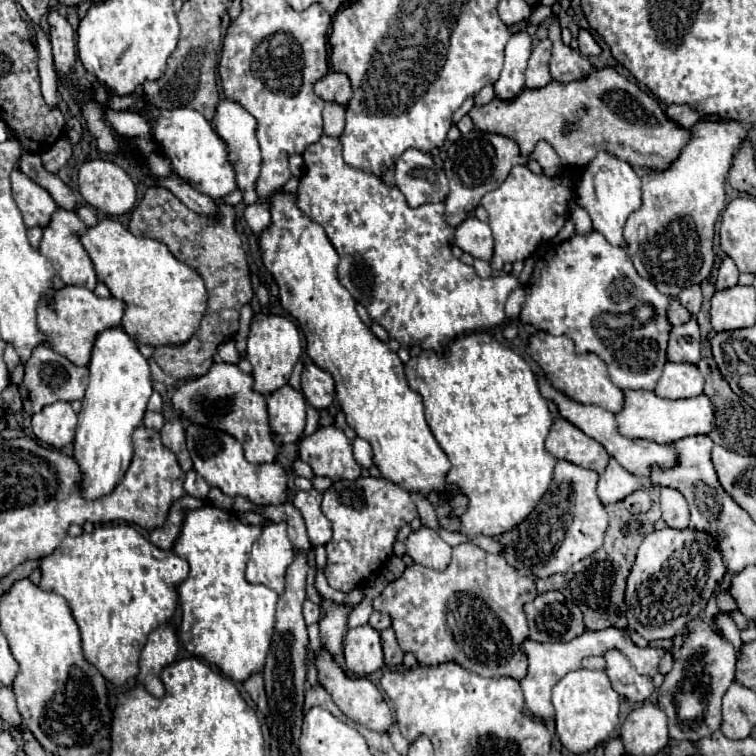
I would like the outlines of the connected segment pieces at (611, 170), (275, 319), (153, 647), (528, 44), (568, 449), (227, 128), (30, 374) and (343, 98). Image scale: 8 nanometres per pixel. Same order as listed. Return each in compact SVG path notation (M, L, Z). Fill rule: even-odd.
M599 151L597 157L583 169L579 187L577 187L579 207L583 207L591 221L593 229L601 233L611 245L625 245L623 241L623 225L635 209L641 205L641 181L631 169L627 161L617 159L615 155L609 155L607 151Z
M257 313L251 321L251 333L247 341L247 359L253 365L253 391L261 395L271 395L273 391L281 389L293 371L293 365L301 357L301 337L293 321L281 315L263 315Z
M169 623L157 627L149 635L147 645L141 651L137 683L143 685L151 695L155 695L155 697L165 695L165 687L163 687L159 675L167 665L171 665L175 661L177 649L179 649L177 637Z
M525 31L511 35L505 45L505 65L501 77L495 83L495 95L501 99L513 99L525 89L525 69L531 55L533 37Z
M557 419L545 441L545 449L555 457L575 463L585 469L593 469L599 475L605 471L609 453L601 443L587 437L581 429L571 425L567 419Z
M223 99L217 105L211 125L215 127L217 135L225 141L225 145L233 147L231 163L237 175L237 187L243 191L243 203L245 205L257 203L257 191L253 191L253 183L257 183L257 171L261 167L261 149L257 143L257 119L253 119L253 115L249 115L249 111L245 111L245 107L241 107L237 101Z
M39 345L33 349L31 359L25 365L25 379L21 383L23 391L23 407L27 413L37 413L45 405L55 403L55 401L75 401L83 399L89 383L89 369L87 367L77 367L73 365L67 357L57 355L45 345Z
M329 71L315 83L315 93L323 101L337 101L341 105L347 105L347 101L351 99L349 77L339 71Z

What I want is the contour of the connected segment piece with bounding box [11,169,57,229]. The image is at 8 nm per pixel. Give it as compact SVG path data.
M19 169L11 173L11 185L13 185L13 199L23 213L27 229L41 227L45 229L49 225L51 215L57 211L57 203L53 197L35 181L31 181L27 175L23 175Z

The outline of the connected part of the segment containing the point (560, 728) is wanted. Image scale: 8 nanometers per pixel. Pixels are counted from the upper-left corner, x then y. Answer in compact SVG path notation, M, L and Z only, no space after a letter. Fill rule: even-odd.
M577 669L567 673L553 687L553 707L557 737L563 747L575 755L595 749L595 745L609 741L617 721L619 721L619 693L611 687L605 671Z

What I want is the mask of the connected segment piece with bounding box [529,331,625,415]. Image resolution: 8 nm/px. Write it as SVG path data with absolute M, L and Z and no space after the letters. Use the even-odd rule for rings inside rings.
M539 331L537 335L533 335L529 339L529 355L539 363L543 373L551 379L553 387L563 391L573 401L585 403L585 405L587 403L599 405L615 415L621 413L621 407L625 405L625 395L617 385L613 385L613 381L609 379L605 361L601 357L597 357L595 353L577 353L575 343L569 337L565 337L565 335L555 337L555 335Z

